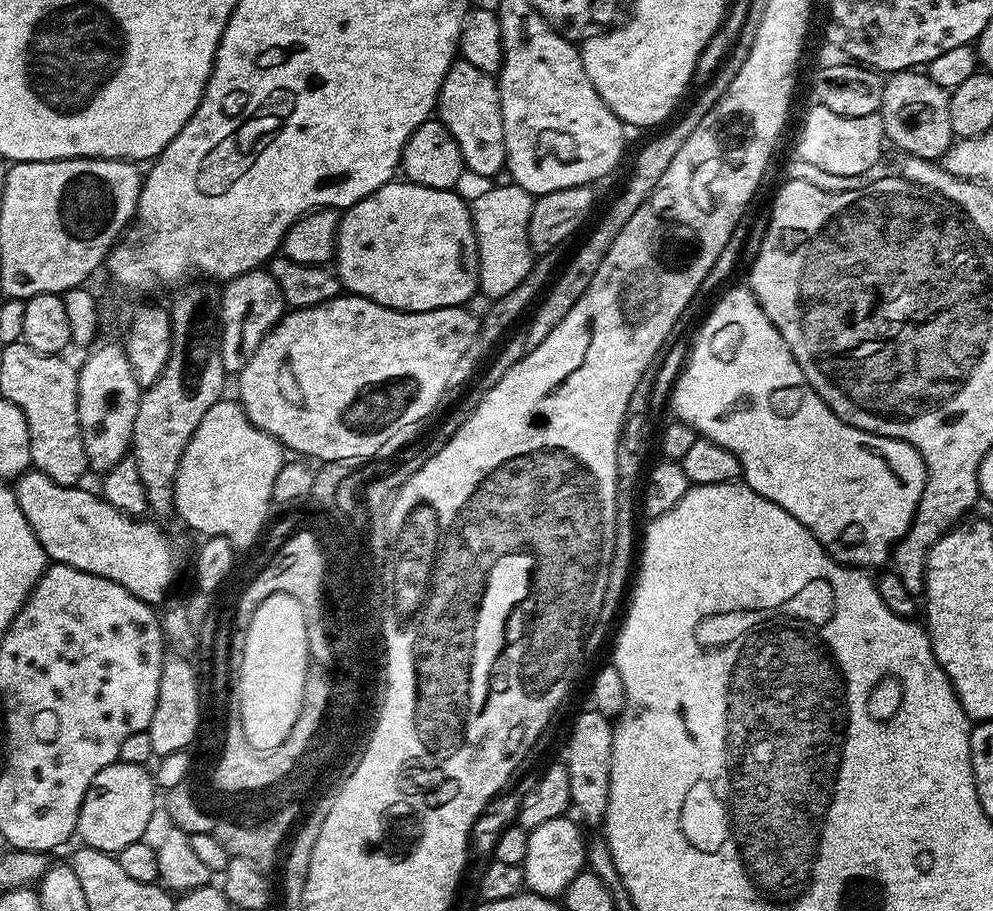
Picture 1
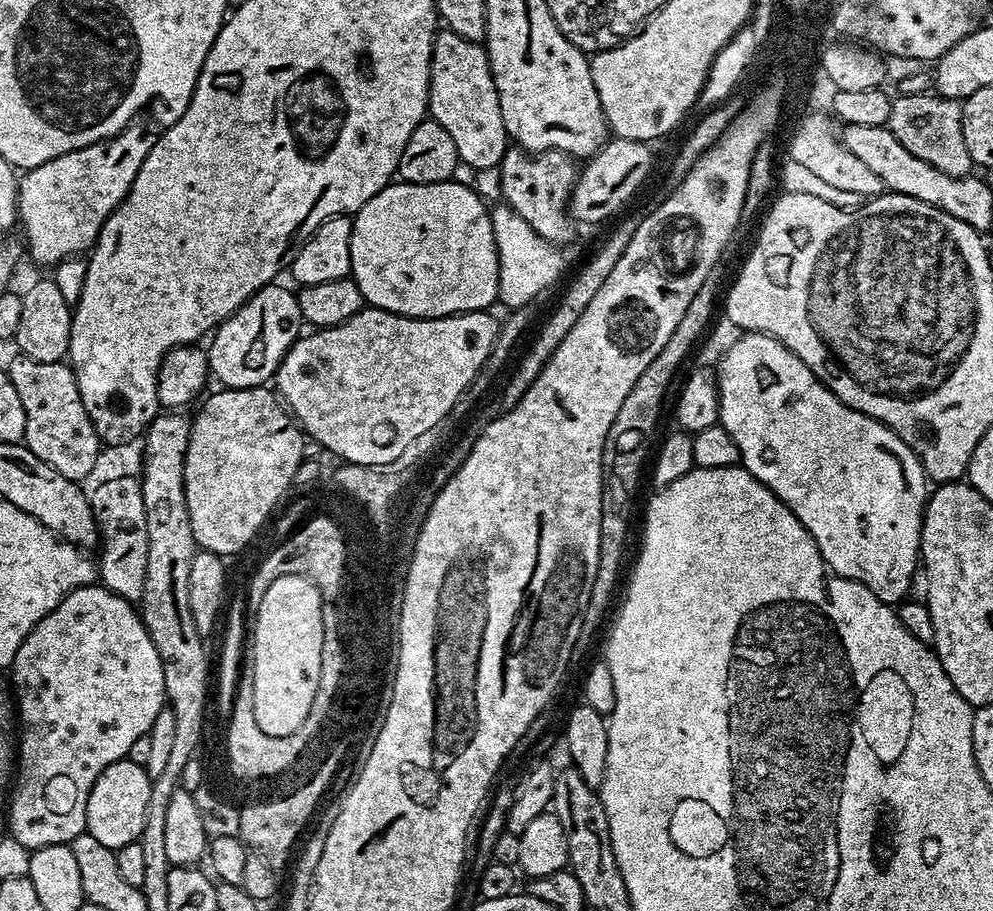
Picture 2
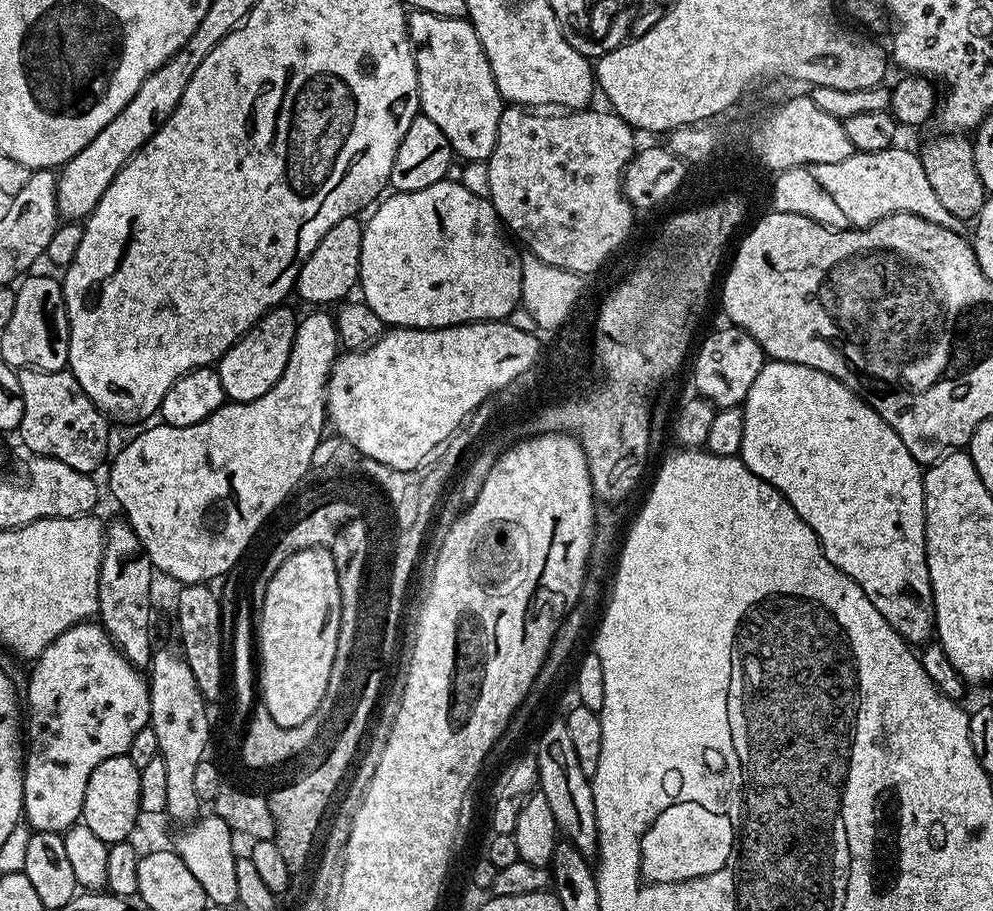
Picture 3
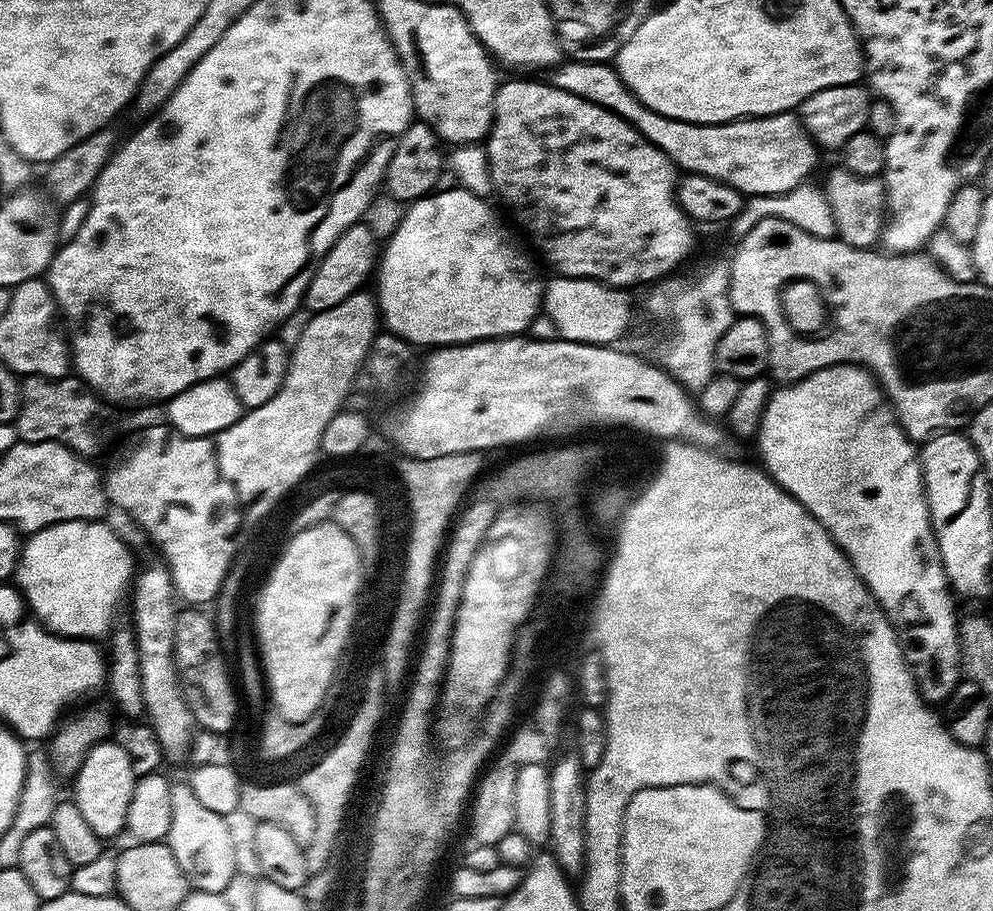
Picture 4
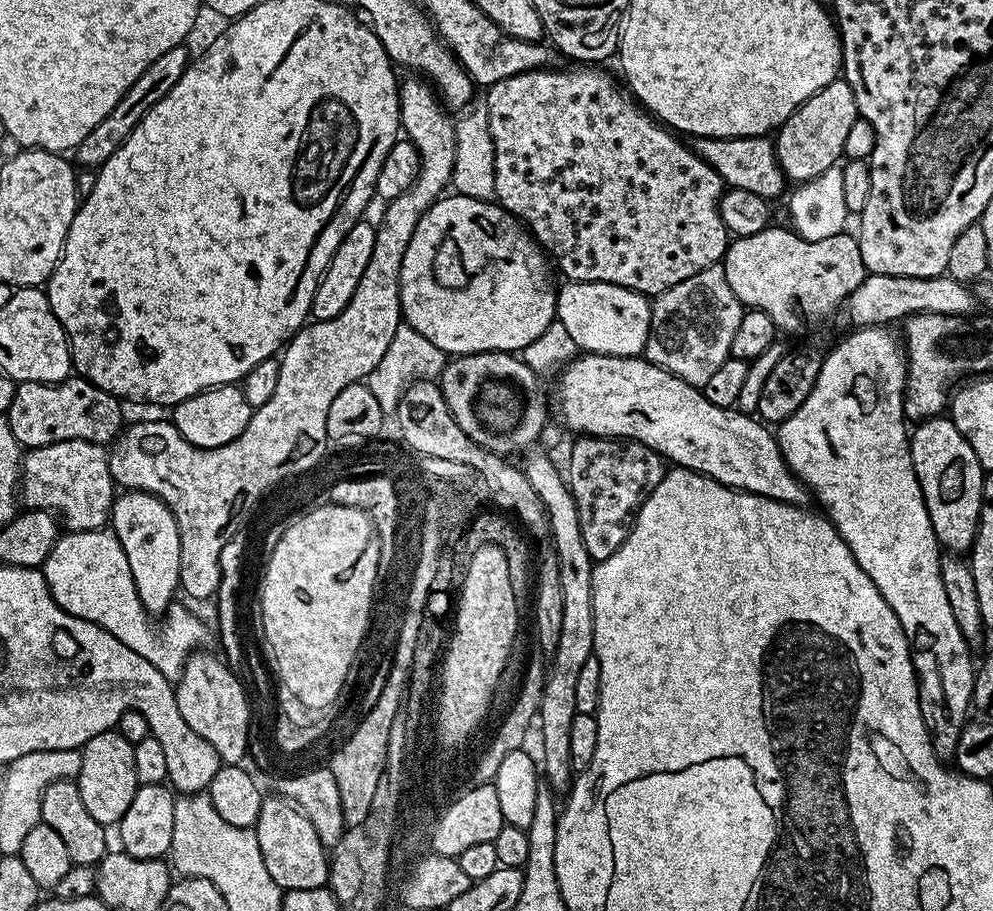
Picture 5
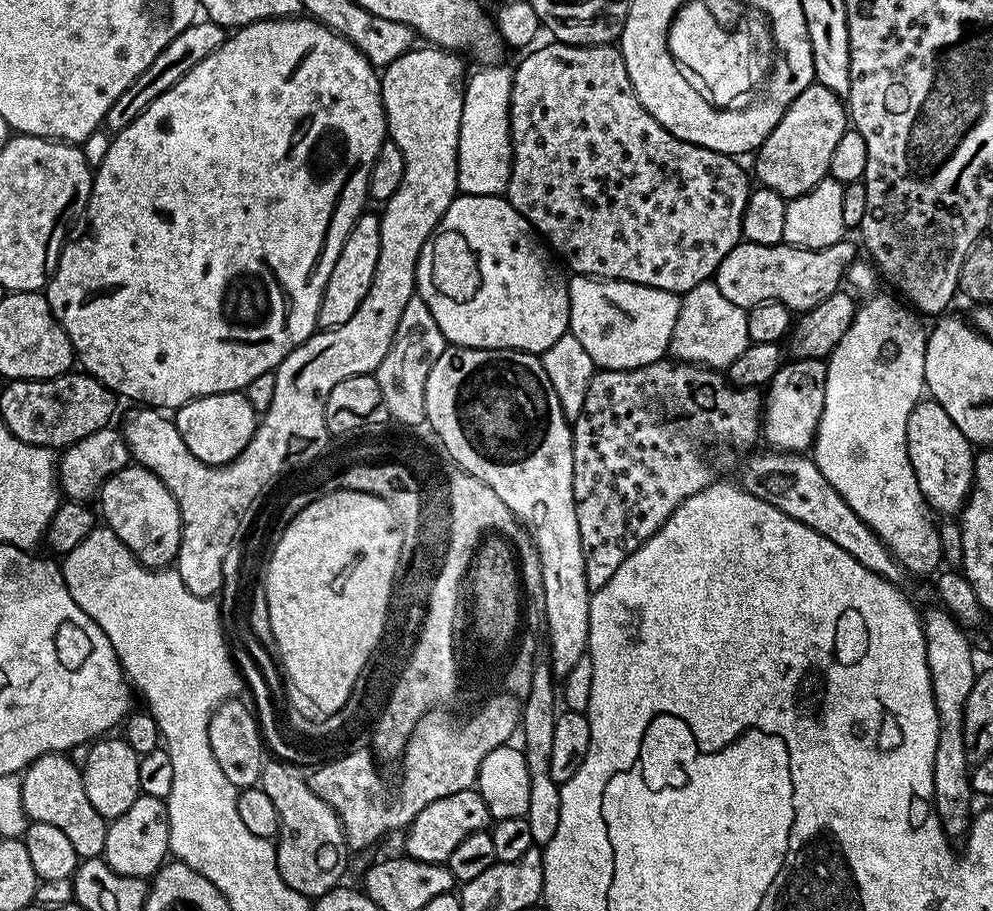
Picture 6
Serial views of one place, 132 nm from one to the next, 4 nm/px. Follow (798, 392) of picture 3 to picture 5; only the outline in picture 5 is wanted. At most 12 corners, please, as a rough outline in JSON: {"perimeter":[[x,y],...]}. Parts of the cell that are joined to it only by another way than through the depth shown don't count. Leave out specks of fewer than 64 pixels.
{"perimeter":[[852,330],[775,437],[908,639],[940,761],[974,653],[914,474],[905,345]]}

